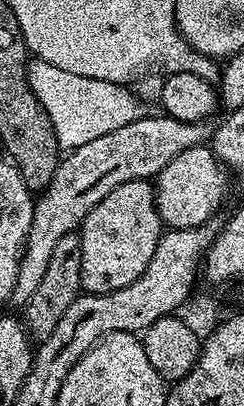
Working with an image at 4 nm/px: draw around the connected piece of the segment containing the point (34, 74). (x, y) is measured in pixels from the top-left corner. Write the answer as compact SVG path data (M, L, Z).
M31 61L26 68L26 80L36 100L44 104L48 120L52 120L58 148L62 152L80 148L80 144L89 144L91 140L107 132L116 132L116 128L124 128L124 124L132 124L132 120L140 120L148 114L145 104L130 91L129 85L75 76L72 72L64 72L64 68L56 68L56 64Z

